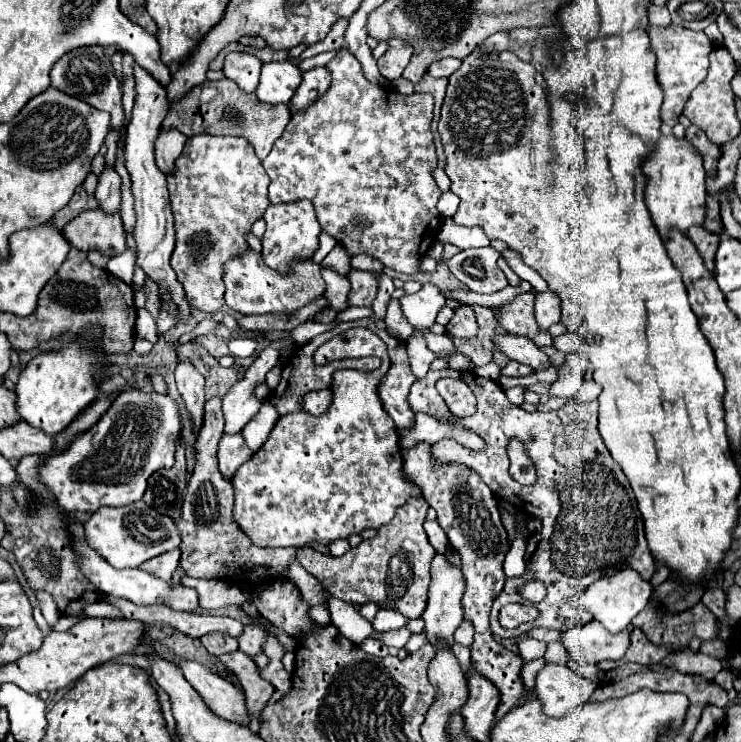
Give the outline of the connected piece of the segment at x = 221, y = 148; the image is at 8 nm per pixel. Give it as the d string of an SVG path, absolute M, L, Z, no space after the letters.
M199 134L187 140L175 170L167 174L167 190L177 236L171 266L193 308L217 312L225 304L223 262L249 248L243 236L269 206L267 186L261 160L244 138Z

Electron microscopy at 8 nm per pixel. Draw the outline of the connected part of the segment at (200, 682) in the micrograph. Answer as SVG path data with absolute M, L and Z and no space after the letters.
M185 660L179 664L185 680L197 690L211 712L223 716L223 720L249 726L249 712L245 708L245 694L231 682L209 672L205 666Z

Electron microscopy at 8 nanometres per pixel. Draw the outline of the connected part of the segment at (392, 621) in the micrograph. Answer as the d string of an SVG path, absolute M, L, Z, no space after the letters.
M379 610L379 614L373 618L371 626L377 632L387 632L387 630L397 630L397 628L405 626L405 622L407 622L407 618L403 618L395 610Z

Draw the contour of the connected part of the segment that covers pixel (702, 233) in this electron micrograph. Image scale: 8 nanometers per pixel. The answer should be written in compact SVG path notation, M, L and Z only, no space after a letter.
M691 226L691 230L687 230L687 236L691 238L691 242L695 244L697 252L701 254L707 270L713 272L713 266L715 266L715 252L717 252L717 246L719 246L719 234L711 234L707 232L703 226Z

